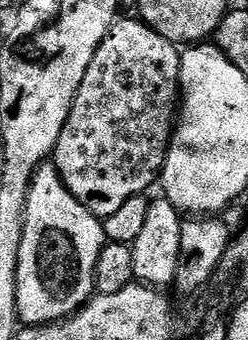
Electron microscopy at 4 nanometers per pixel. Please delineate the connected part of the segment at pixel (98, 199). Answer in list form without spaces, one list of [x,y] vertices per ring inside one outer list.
[[[140,17],[124,18],[114,22],[99,44],[51,155],[71,196],[102,220],[160,179],[181,92],[178,43],[159,36]]]

